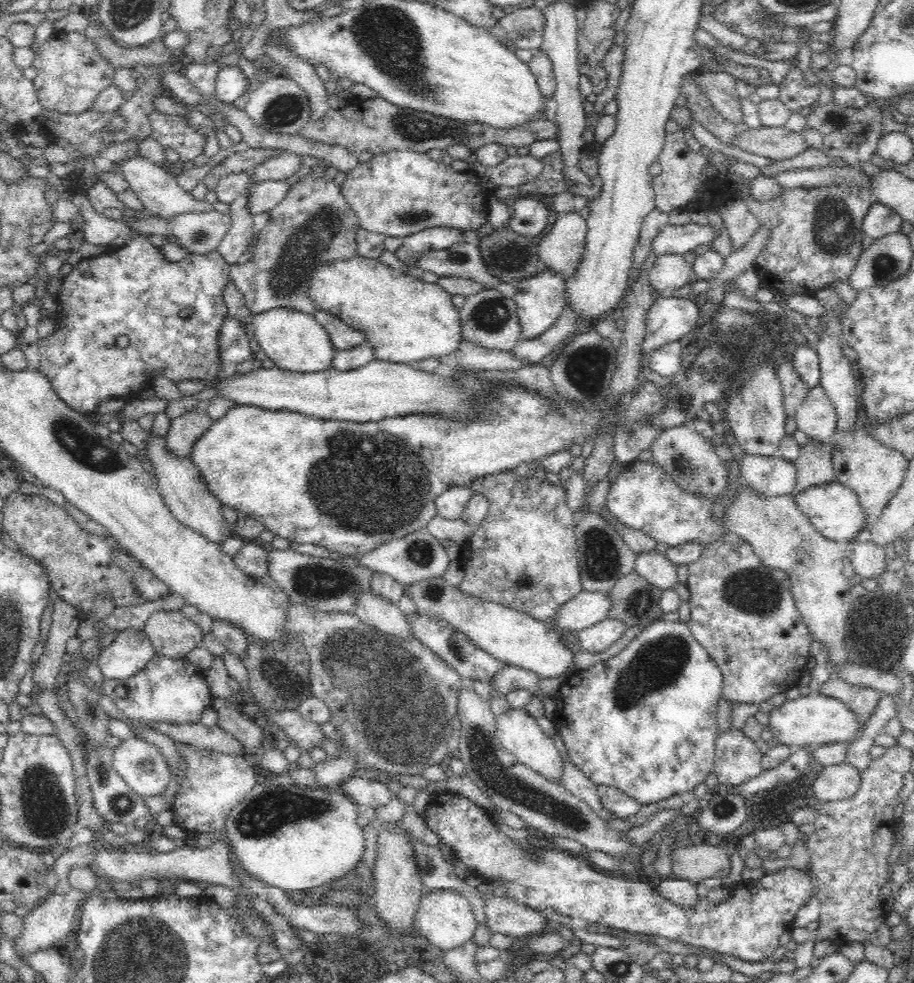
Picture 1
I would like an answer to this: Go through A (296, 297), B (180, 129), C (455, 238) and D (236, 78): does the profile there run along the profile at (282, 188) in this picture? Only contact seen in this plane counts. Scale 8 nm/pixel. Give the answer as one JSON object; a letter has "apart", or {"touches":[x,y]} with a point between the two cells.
{"A":{"touches":[280,201]},"B":"apart","C":"apart","D":"apart"}

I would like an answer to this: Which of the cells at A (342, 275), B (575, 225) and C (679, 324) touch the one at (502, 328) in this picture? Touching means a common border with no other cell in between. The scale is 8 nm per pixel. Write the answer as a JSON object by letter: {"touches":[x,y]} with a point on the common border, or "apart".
{"A":{"touches":[461,325]},"B":"apart","C":"apart"}

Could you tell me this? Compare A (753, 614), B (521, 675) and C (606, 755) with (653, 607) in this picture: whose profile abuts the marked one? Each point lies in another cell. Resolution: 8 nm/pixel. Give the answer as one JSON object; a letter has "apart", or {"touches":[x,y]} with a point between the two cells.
{"A":"apart","B":"apart","C":{"touches":[651,622]}}

